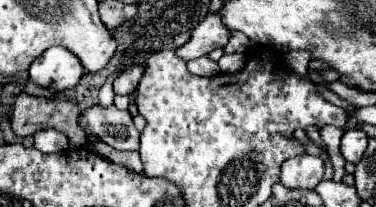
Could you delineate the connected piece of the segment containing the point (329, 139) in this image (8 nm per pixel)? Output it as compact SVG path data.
M325 126L325 128L321 130L321 138L323 138L325 146L327 146L329 160L331 160L333 168L335 168L333 180L341 180L343 174L345 174L345 170L343 170L345 158L341 156L341 150L339 150L339 142L341 142L341 136L343 136L343 134L345 134L345 130L343 130L343 128L337 128L337 126Z

